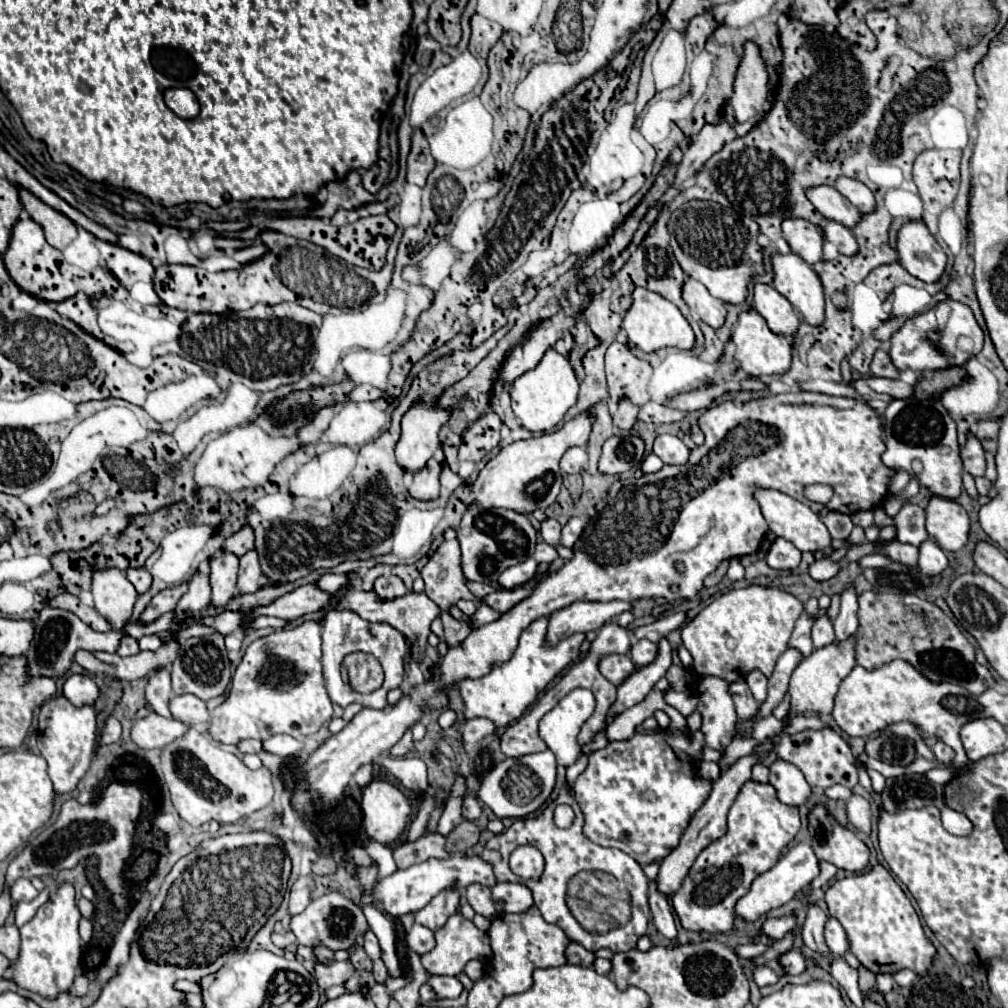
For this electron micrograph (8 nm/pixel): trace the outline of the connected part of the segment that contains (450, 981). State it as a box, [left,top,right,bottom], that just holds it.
[427,976,463,998]

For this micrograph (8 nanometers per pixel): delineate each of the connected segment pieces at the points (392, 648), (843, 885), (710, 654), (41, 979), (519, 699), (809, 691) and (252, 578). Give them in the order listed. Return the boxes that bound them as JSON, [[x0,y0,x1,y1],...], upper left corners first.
[[323,588,409,708],[827,864,935,974],[681,584,803,682],[13,882,81,998],[457,617,585,728],[789,634,857,714],[237,550,263,594]]

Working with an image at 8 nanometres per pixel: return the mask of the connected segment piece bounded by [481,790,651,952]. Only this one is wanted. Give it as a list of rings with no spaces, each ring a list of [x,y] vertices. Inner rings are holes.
[[[561,790],[557,800],[553,800],[537,818],[521,818],[521,820],[513,822],[513,826],[507,828],[505,832],[493,836],[487,842],[481,858],[487,864],[493,866],[493,874],[495,874],[495,878],[499,882],[519,882],[519,884],[525,884],[533,892],[535,906],[539,908],[543,918],[547,922],[551,922],[551,924],[557,924],[569,936],[569,940],[575,940],[575,942],[583,944],[591,952],[595,952],[597,948],[609,948],[613,952],[627,952],[627,950],[637,946],[637,940],[645,934],[647,924],[649,924],[649,916],[651,916],[651,910],[649,910],[649,904],[647,904],[647,884],[649,884],[649,878],[645,876],[643,868],[629,854],[617,850],[617,848],[603,848],[603,846],[593,844],[589,838],[583,836],[581,828],[583,828],[583,814],[581,814],[579,804],[575,802],[575,798],[569,792]],[[559,804],[567,804],[567,806],[571,806],[575,810],[575,820],[573,820],[571,828],[567,828],[567,830],[557,828],[555,822],[553,822],[553,810]],[[523,844],[535,846],[543,854],[543,858],[545,858],[545,870],[543,870],[539,880],[519,878],[509,868],[509,854],[515,848],[523,846]],[[583,870],[599,870],[599,872],[607,872],[607,874],[615,876],[619,880],[619,884],[621,884],[621,890],[625,890],[631,896],[631,916],[629,916],[625,926],[617,926],[617,928],[613,928],[613,930],[609,930],[605,934],[599,934],[599,932],[587,932],[575,920],[575,916],[571,914],[571,910],[567,906],[567,890],[565,890],[565,886],[569,884],[569,880],[577,872],[583,872]]]

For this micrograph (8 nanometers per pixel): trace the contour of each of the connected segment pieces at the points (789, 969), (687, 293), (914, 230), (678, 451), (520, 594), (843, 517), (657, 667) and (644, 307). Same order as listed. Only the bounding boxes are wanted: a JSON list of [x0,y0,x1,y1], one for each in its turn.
[[779,950,807,974],[681,276,727,328],[897,220,947,282],[653,434,689,464],[481,584,533,612],[821,512,853,540],[607,638,673,722],[623,286,695,352]]

